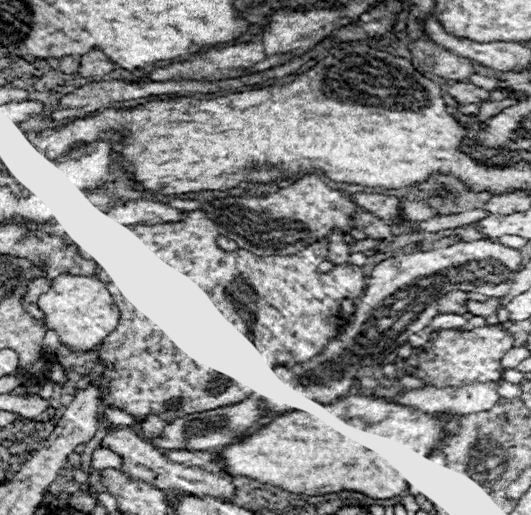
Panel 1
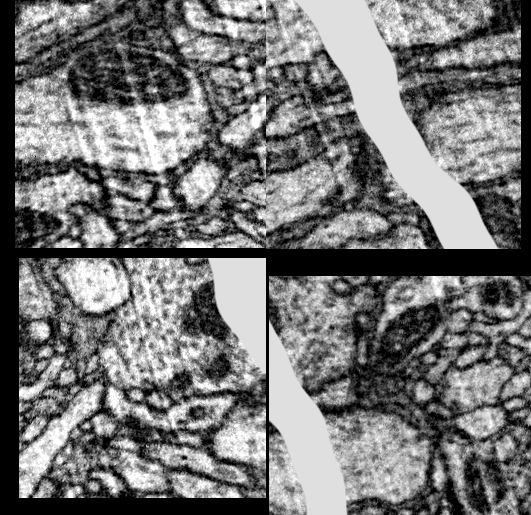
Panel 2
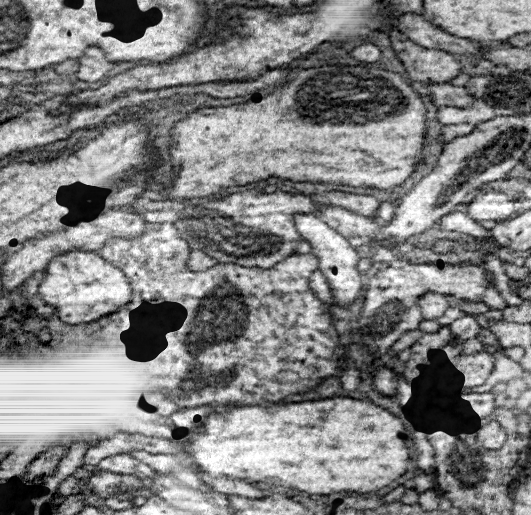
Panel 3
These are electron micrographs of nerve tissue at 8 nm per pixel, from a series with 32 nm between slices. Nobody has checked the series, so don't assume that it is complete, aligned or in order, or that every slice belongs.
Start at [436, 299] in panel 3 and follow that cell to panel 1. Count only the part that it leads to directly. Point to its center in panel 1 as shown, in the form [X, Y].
[455, 303]

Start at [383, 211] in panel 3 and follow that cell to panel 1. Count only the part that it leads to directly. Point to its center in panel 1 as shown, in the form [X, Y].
[414, 212]

